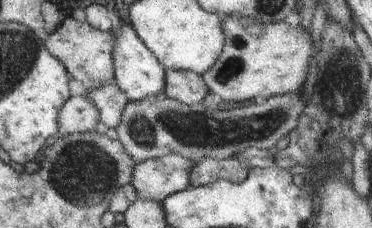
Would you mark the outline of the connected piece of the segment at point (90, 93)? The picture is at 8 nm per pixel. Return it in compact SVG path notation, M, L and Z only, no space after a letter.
M115 78L103 86L87 89L84 94L99 110L99 121L107 128L117 128L123 118L128 97Z

